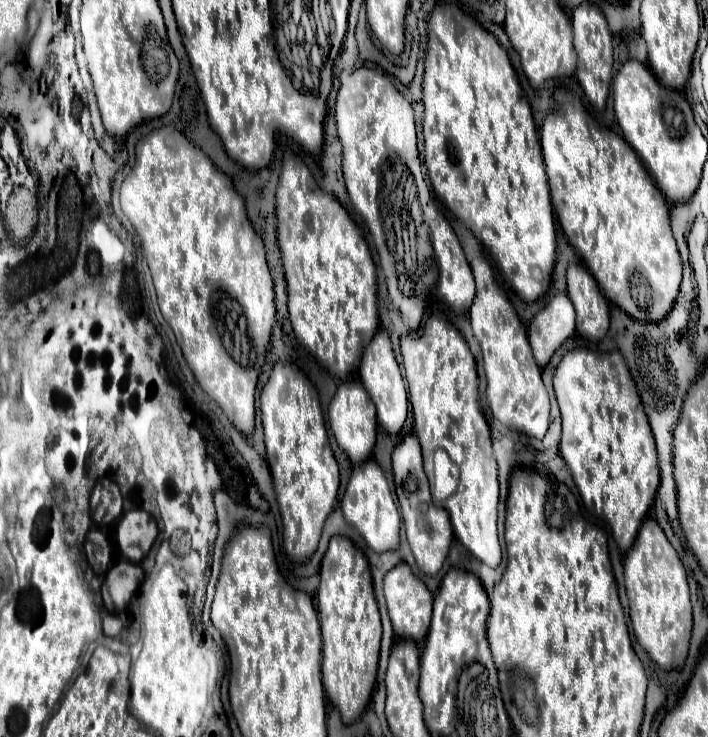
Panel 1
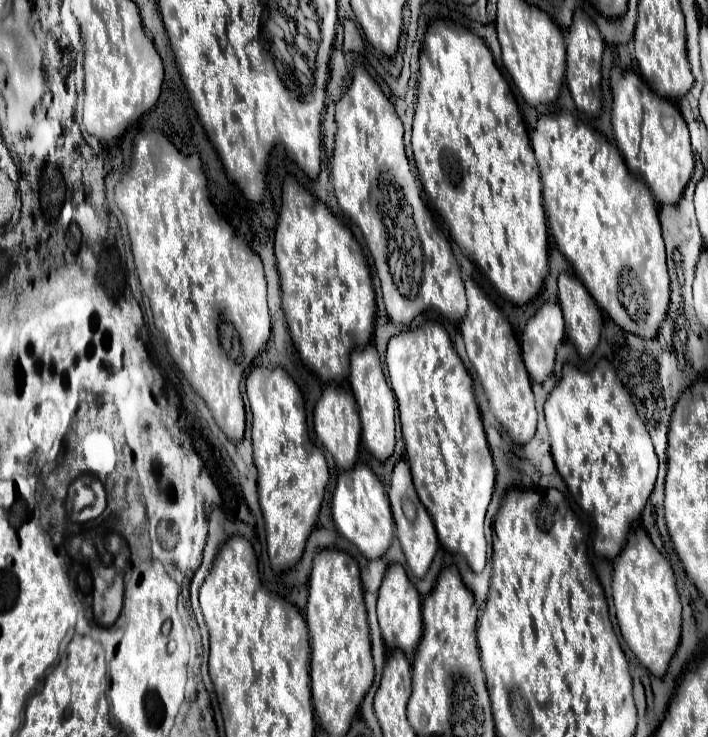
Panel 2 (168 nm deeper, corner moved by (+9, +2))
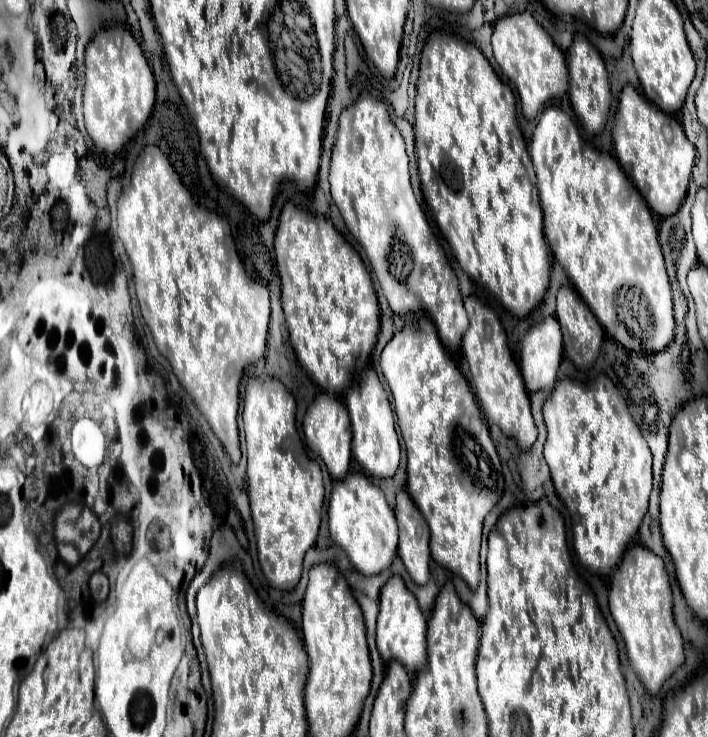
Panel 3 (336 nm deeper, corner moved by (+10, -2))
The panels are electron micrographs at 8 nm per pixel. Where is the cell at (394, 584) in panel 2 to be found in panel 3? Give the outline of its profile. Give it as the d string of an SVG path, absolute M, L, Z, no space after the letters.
M393 575L381 589L379 595L379 617L377 617L377 649L383 661L399 661L409 673L417 673L427 663L425 651L425 615L419 609L417 599L405 587L399 575Z

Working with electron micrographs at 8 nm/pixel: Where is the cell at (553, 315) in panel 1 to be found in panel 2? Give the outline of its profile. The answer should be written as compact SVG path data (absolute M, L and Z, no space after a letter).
M544 303L536 315L526 323L526 329L522 333L522 359L524 365L528 369L528 375L538 381L544 383L546 379L550 379L552 371L554 371L554 359L556 359L556 349L564 339L564 327L562 327L562 311L558 311L558 303Z

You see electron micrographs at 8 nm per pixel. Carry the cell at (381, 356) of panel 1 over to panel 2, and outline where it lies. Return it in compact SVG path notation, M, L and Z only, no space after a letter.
M374 345L360 347L350 357L350 387L358 403L360 423L362 423L362 445L378 459L386 461L394 453L394 415L396 415L396 399L392 389L386 385L382 365L378 359L378 351Z

